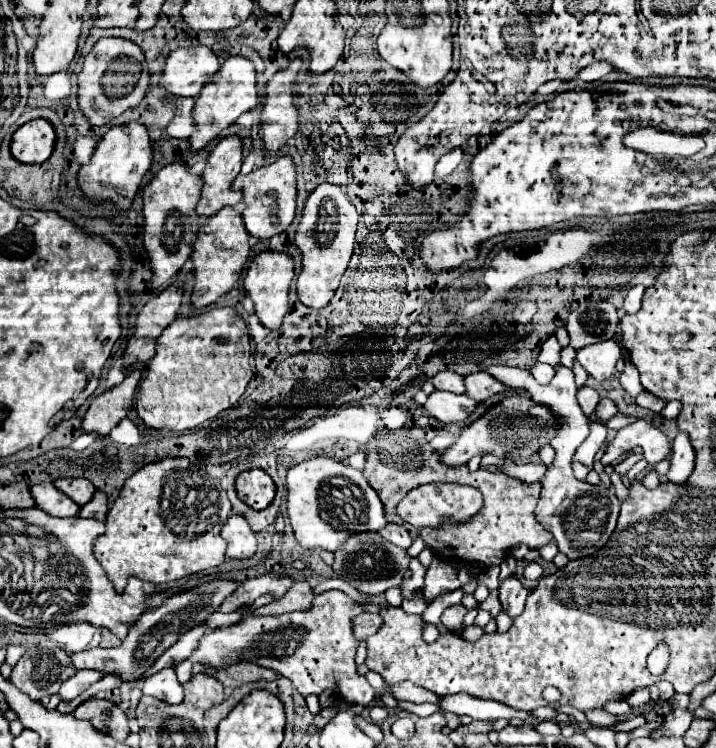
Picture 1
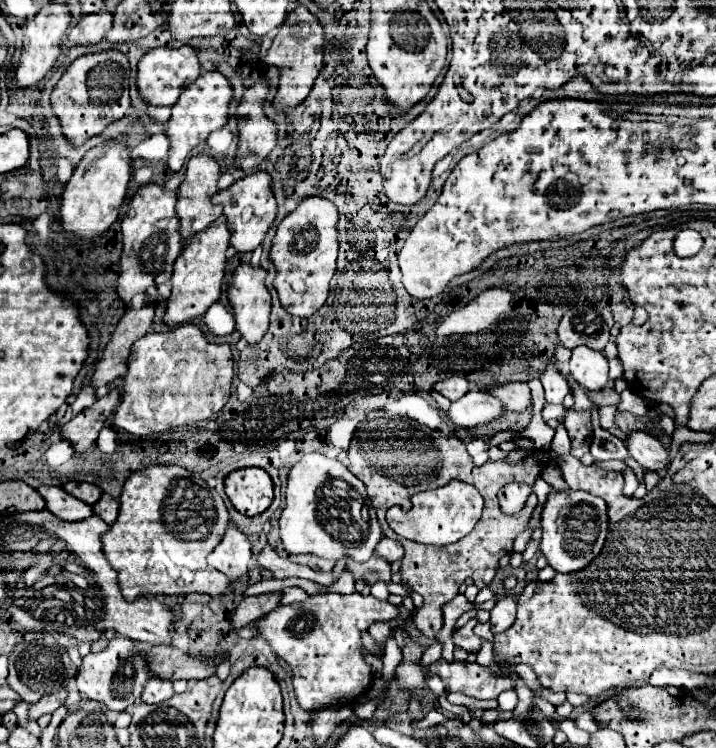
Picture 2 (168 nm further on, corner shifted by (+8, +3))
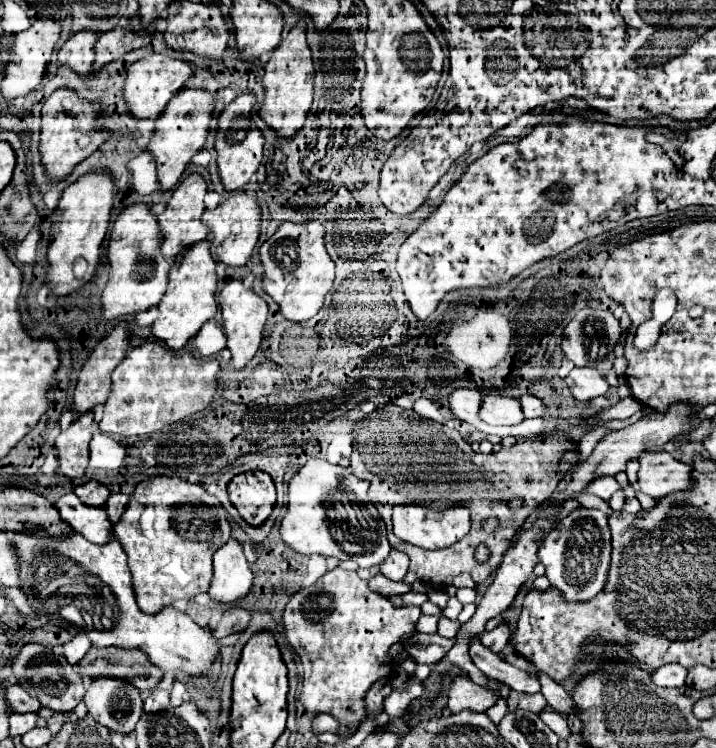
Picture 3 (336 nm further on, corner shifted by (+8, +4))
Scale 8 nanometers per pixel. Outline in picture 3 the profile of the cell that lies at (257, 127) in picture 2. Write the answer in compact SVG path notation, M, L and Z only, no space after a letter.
M251 129L239 143L229 143L227 137L223 137L223 131L217 133L215 149L219 153L219 177L227 191L241 189L251 181L263 159L263 145L265 137L259 129Z

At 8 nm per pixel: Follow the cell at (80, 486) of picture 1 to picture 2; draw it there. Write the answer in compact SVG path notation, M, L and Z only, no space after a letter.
M67 482L63 490L67 490L69 494L73 494L75 498L83 500L89 506L93 506L103 494L103 490L97 484L89 484L89 482Z

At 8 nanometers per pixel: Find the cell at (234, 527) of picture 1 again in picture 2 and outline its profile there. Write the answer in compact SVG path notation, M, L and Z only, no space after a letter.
M231 526L225 532L225 538L217 544L217 548L207 558L207 562L215 570L227 576L229 584L241 580L247 574L249 560L251 560L251 544L247 536L235 526Z

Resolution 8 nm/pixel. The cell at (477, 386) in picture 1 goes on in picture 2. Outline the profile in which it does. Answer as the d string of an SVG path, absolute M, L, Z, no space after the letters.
M525 382L495 386L489 390L489 394L495 394L495 398L499 398L505 404L505 408L513 412L523 412L531 406L531 390Z

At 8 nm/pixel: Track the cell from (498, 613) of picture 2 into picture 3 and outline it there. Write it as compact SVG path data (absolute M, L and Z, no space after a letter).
M503 621L493 631L485 631L481 635L481 643L487 645L493 653L499 653L509 643L509 637L511 637L511 625L507 621Z

